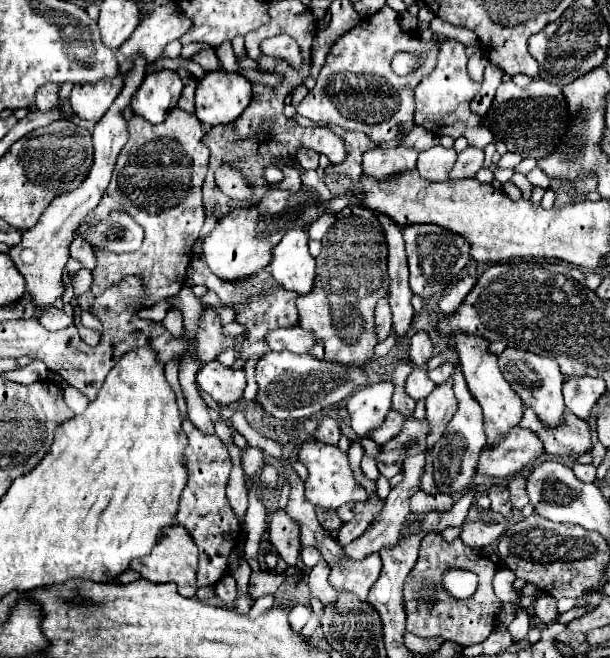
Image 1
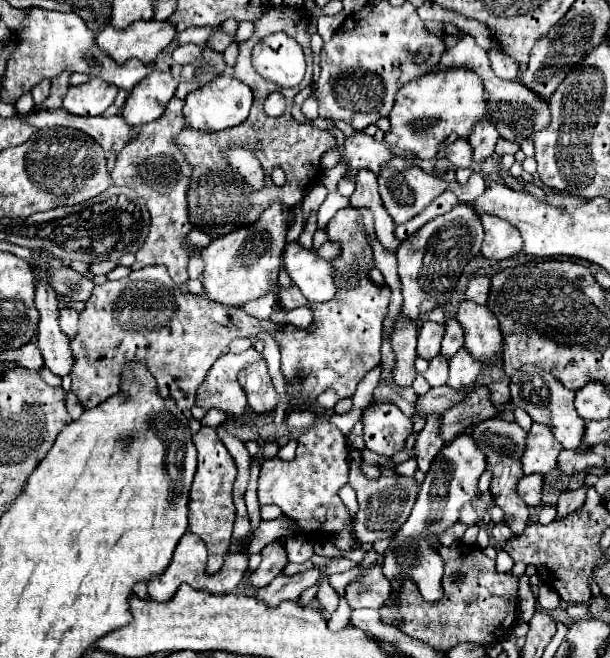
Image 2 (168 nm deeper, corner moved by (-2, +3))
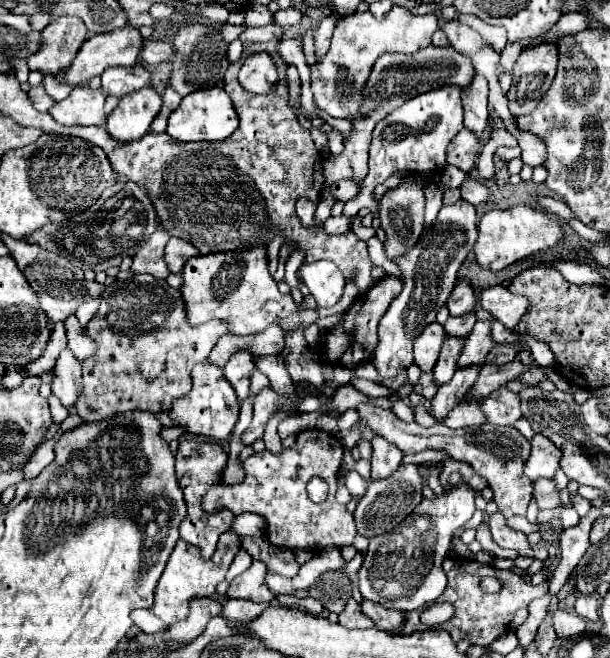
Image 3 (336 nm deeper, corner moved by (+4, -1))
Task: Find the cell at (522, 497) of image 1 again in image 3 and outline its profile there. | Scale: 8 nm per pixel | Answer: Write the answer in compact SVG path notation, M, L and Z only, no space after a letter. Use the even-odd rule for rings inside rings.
M538 479L534 483L534 497L540 509L554 509L560 505L560 489L550 479Z

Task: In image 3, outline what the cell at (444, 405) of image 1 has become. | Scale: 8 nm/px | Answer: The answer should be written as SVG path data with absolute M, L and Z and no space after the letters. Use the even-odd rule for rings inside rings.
M476 321L472 333L466 337L466 345L458 359L458 365L468 367L472 363L482 363L492 347L494 341L490 335L490 321Z

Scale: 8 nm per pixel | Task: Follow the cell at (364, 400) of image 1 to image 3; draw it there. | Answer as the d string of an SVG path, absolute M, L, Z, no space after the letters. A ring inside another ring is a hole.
M378 435L372 439L372 447L374 447L374 453L372 453L372 461L370 461L372 463L370 481L388 479L398 469L400 461L402 461L402 451Z

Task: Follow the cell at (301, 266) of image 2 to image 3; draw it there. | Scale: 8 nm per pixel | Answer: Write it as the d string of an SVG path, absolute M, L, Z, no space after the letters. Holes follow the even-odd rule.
M316 261L312 265L302 265L298 273L314 295L318 307L334 307L340 301L344 291L344 275L334 263Z

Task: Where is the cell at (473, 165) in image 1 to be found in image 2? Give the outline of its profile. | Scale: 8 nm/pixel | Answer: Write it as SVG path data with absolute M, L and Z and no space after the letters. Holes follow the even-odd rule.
M482 121L478 123L468 141L472 145L472 161L474 163L482 163L484 159L488 159L492 153L494 153L494 147L496 147L496 141L498 141L498 131L494 129L494 125L490 121Z

